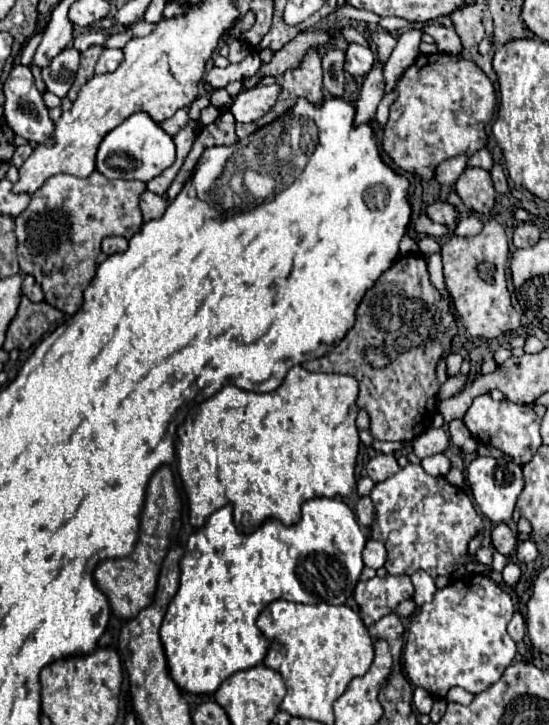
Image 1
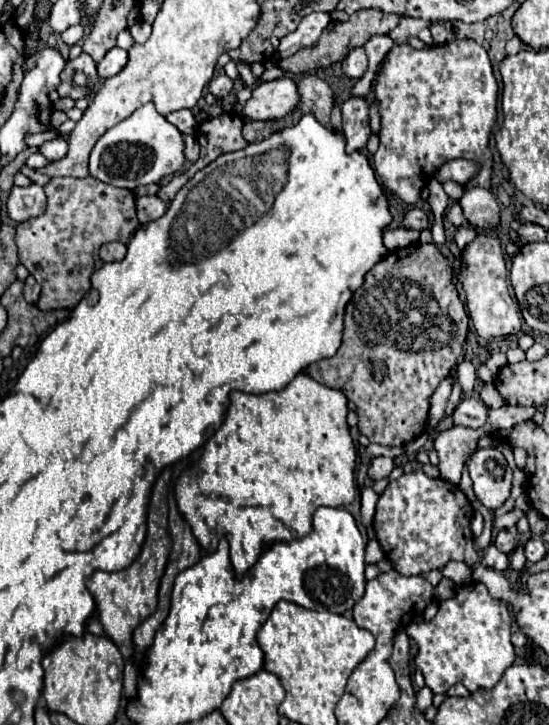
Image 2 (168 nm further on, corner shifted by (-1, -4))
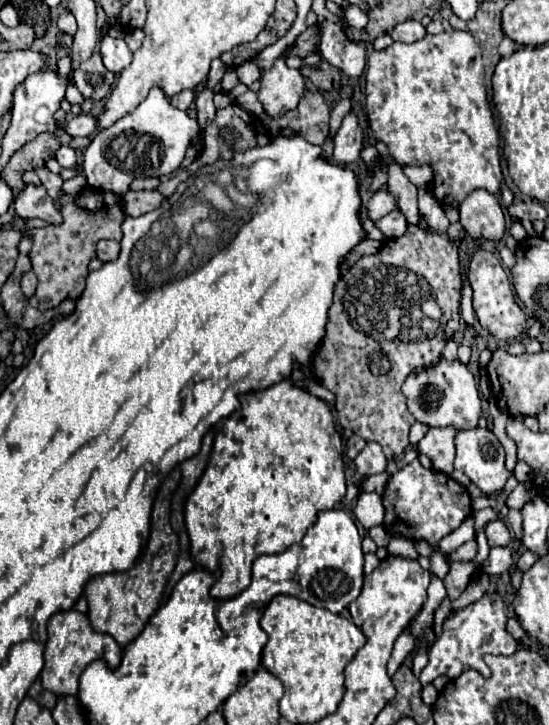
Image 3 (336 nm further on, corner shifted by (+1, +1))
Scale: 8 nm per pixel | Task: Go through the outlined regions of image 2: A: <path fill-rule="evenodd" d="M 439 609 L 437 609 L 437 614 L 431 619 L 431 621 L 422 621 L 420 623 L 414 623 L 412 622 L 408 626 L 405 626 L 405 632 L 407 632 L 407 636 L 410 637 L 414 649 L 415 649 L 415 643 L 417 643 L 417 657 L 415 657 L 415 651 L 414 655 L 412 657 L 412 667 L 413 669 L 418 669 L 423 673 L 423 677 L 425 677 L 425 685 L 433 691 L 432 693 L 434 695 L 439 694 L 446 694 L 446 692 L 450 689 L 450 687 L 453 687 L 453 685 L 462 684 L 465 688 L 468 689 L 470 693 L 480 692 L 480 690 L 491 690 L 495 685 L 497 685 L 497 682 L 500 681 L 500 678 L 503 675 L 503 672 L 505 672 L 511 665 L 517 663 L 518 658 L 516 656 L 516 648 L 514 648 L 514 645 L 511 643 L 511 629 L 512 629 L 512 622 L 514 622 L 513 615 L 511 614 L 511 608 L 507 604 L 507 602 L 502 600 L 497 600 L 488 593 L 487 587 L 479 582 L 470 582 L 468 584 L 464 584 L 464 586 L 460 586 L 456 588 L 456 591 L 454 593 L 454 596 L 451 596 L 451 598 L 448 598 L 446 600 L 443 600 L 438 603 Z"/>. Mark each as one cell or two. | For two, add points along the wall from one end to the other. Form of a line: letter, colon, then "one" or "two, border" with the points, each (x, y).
A: one

